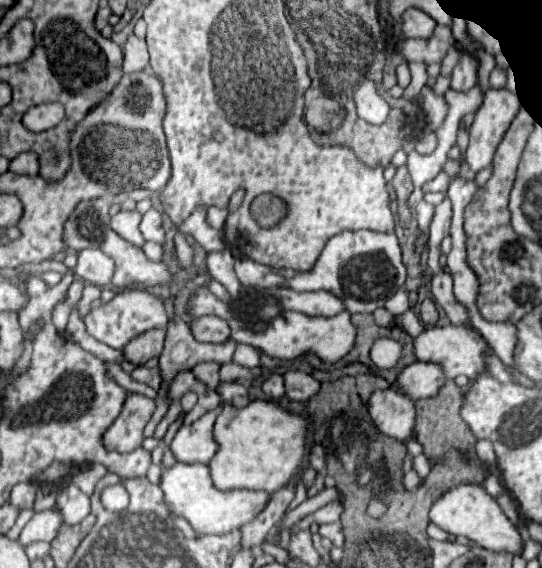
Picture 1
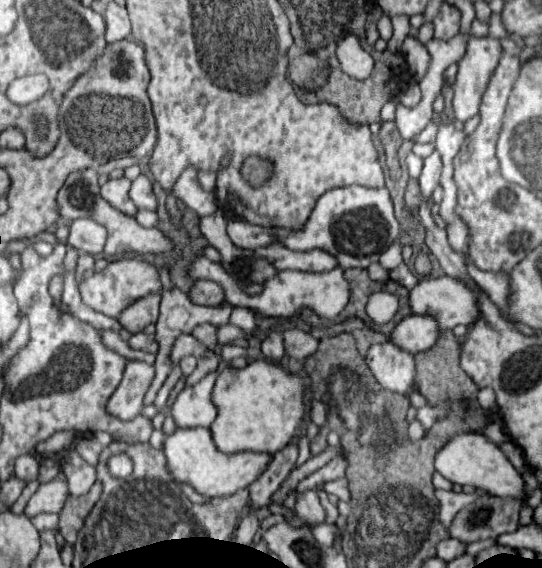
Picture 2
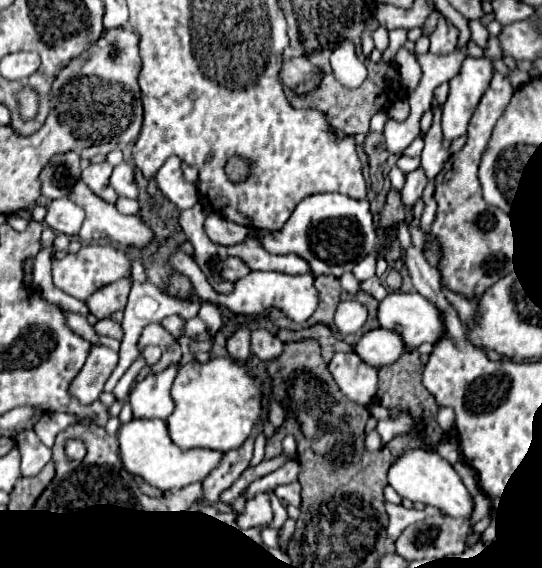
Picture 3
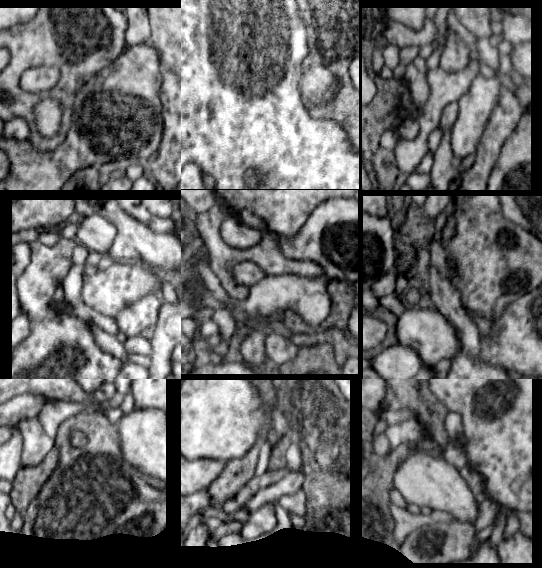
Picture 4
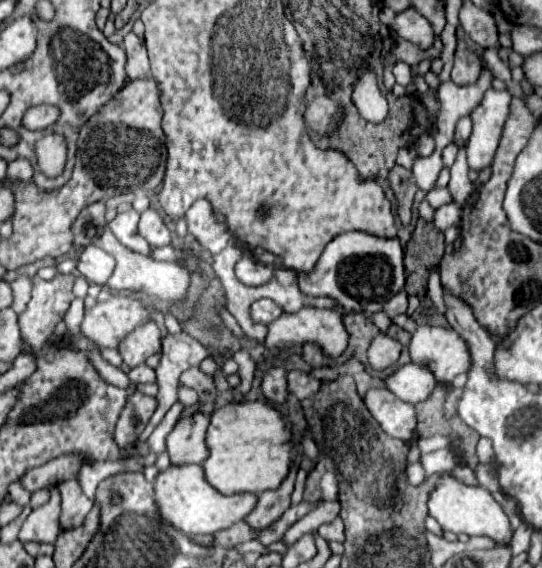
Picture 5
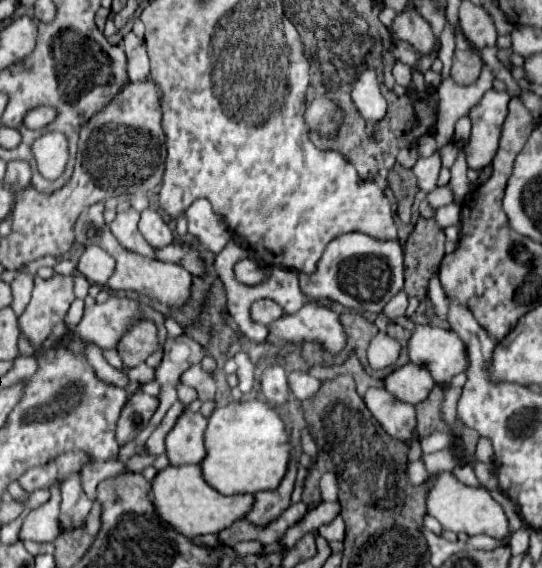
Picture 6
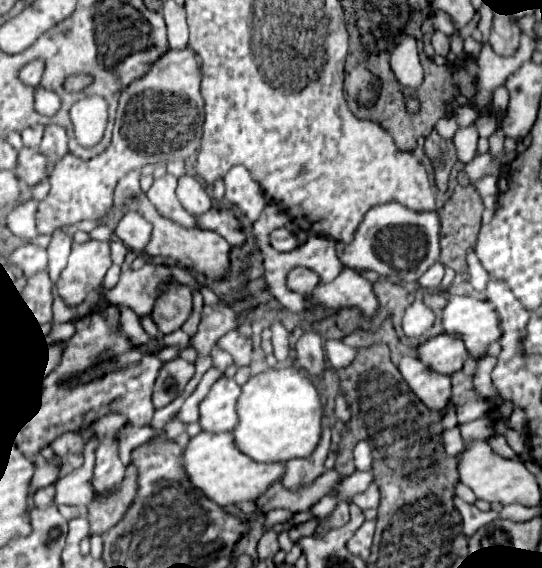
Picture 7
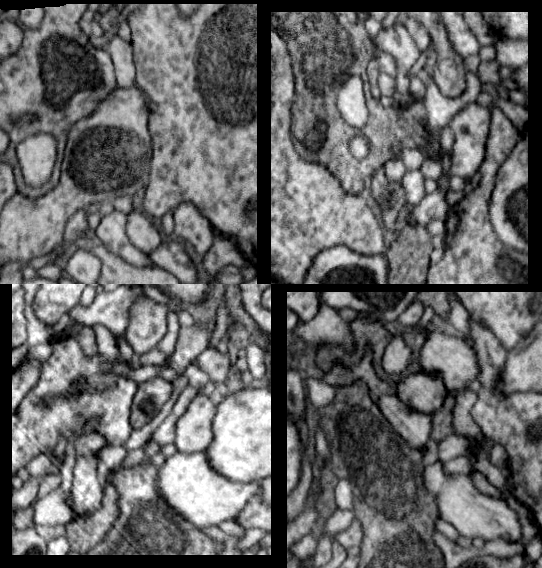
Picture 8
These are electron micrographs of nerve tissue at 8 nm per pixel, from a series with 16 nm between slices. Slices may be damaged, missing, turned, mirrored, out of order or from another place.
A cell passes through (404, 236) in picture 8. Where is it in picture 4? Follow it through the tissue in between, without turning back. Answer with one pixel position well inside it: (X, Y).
(418, 231)

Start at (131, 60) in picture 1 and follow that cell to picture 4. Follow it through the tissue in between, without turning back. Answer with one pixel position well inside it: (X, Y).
(138, 33)

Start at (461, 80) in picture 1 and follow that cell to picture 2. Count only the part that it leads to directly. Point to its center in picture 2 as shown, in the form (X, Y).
(448, 23)

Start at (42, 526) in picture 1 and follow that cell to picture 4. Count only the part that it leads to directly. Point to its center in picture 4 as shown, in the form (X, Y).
(5, 462)

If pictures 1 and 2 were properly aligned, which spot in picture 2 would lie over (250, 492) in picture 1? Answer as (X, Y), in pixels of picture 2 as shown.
(254, 453)

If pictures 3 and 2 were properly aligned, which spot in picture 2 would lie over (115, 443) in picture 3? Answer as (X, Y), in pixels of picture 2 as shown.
(160, 456)

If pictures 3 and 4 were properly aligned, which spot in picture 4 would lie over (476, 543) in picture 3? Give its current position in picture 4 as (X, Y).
(482, 549)

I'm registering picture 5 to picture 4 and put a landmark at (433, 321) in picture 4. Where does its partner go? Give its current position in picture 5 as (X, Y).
(447, 337)

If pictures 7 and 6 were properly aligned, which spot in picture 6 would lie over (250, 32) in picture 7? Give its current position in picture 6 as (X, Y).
(211, 65)

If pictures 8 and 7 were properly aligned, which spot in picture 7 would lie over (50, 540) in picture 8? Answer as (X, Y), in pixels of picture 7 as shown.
(72, 519)

